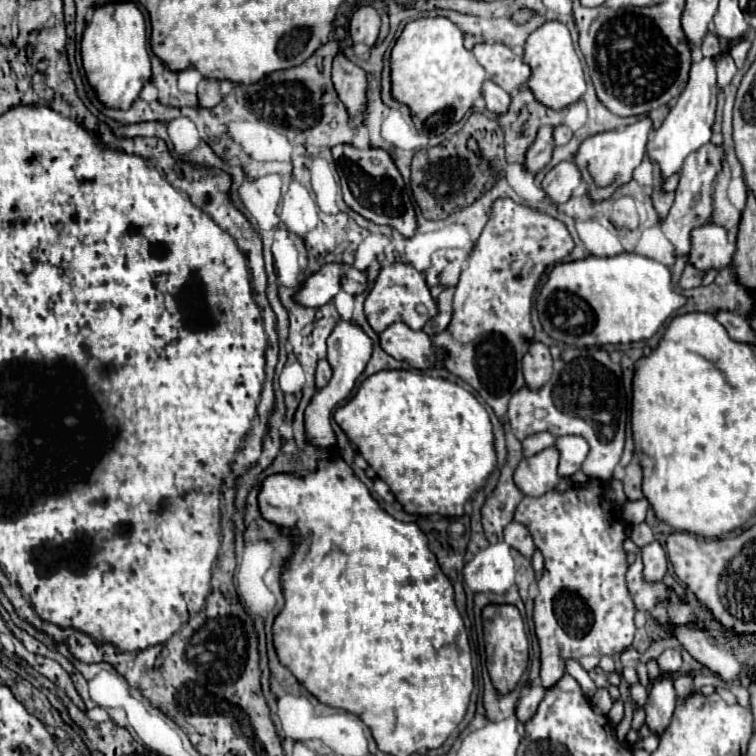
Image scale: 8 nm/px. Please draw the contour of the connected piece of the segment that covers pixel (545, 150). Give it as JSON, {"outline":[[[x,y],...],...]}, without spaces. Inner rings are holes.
{"outline":[[[543,126],[537,134],[537,140],[535,144],[529,148],[527,152],[527,162],[525,162],[525,168],[531,170],[531,172],[539,172],[545,164],[551,162],[553,158],[553,148],[555,148],[555,142],[553,142],[553,126]]]}

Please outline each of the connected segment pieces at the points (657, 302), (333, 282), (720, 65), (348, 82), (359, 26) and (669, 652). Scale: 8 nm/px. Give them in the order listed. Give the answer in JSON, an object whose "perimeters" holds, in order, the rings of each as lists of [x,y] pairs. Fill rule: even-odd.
{"perimeters":[[[[633,252],[613,258],[587,256],[585,260],[557,264],[537,298],[543,330],[553,340],[571,346],[649,340],[685,304],[687,298],[675,290],[671,268]]],[[[335,262],[325,264],[319,272],[311,274],[305,280],[299,294],[295,294],[295,300],[311,308],[325,306],[341,290],[341,270],[343,270],[343,264],[335,264]]],[[[729,54],[715,56],[715,68],[717,68],[717,86],[725,88],[737,72],[737,66],[735,66],[733,58]]],[[[339,52],[333,62],[333,84],[353,124],[361,124],[367,112],[367,74]]],[[[361,6],[353,14],[349,26],[349,34],[353,42],[363,42],[367,46],[373,46],[377,42],[379,30],[381,30],[381,16],[373,6]]],[[[667,648],[667,650],[657,658],[657,662],[659,662],[659,668],[661,668],[663,674],[675,674],[675,672],[681,668],[681,662],[683,662],[681,650],[677,650],[677,648]]]]}

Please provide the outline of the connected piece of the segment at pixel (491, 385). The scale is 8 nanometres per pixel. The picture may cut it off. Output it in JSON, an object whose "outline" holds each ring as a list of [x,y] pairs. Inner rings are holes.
{"outline":[[[499,198],[491,206],[491,216],[487,226],[483,228],[471,256],[469,256],[469,268],[461,272],[455,298],[453,298],[453,320],[449,328],[433,338],[433,342],[447,350],[447,360],[443,362],[449,372],[463,378],[467,384],[471,384],[479,396],[495,410],[499,420],[507,412],[507,404],[511,396],[525,384],[523,372],[521,372],[521,360],[527,352],[535,330],[531,322],[531,310],[534,306],[534,298],[537,284],[553,262],[561,262],[565,256],[569,256],[575,248],[575,242],[565,226],[565,222],[517,204],[511,198]]]}

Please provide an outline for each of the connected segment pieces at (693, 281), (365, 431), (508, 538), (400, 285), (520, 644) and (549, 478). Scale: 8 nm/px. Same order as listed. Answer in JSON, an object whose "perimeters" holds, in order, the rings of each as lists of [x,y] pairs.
{"perimeters":[[[[687,264],[685,270],[683,270],[683,274],[681,274],[681,278],[679,278],[679,286],[681,288],[695,288],[695,286],[701,284],[701,278],[703,276],[705,276],[703,270],[697,270],[695,266]]],[[[381,370],[363,380],[357,394],[335,412],[335,422],[357,446],[359,454],[389,484],[397,502],[409,514],[441,514],[459,518],[473,492],[483,488],[497,468],[493,426],[477,398],[455,382],[411,370]]],[[[511,522],[507,524],[505,528],[505,542],[515,548],[517,552],[521,552],[525,558],[531,558],[533,552],[535,552],[535,544],[533,544],[533,538],[529,534],[529,530],[519,524],[519,522]]],[[[395,262],[385,264],[365,300],[365,316],[373,330],[383,332],[387,326],[395,322],[405,322],[413,330],[421,330],[427,320],[431,320],[439,312],[437,300],[431,296],[431,290],[421,272],[417,272],[411,264]]],[[[487,606],[483,610],[483,638],[487,652],[487,670],[495,688],[505,694],[515,688],[529,662],[529,642],[521,614],[515,606]]],[[[555,446],[541,450],[529,458],[523,458],[515,470],[515,484],[525,496],[543,496],[545,492],[557,488],[561,476],[557,472],[559,450]]]]}

